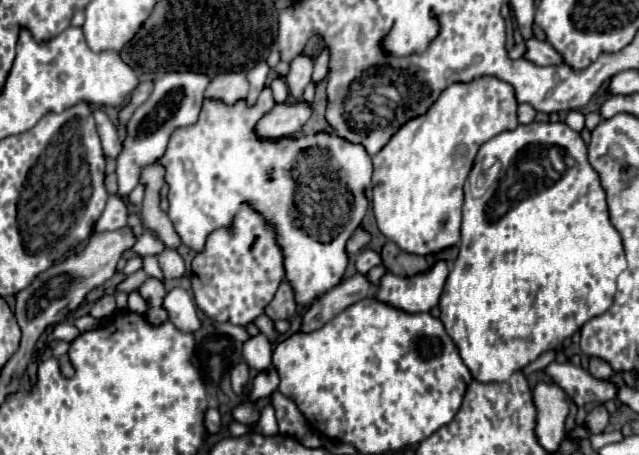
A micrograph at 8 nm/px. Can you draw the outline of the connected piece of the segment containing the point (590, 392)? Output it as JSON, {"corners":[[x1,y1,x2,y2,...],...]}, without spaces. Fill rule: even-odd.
{"corners":[[552,361,544,373,560,385,566,395,576,401,576,405,586,405,590,401,604,403,606,399,616,399,616,387,608,381,594,379,586,369,574,365,574,363,556,363]]}

